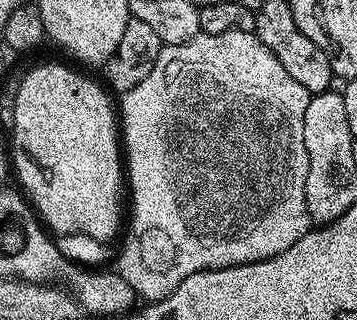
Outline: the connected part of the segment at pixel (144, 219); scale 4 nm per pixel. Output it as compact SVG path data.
M200 32L193 40L189 40L185 44L177 44L176 46L164 45L162 52L157 56L157 64L153 64L153 72L149 72L149 76L145 76L145 80L141 80L141 84L137 84L137 88L133 88L128 94L122 95L121 142L125 147L125 178L129 183L131 227L127 230L127 239L123 242L123 251L119 254L117 273L127 281L129 288L133 288L135 295L142 299L142 301L144 298L144 303L160 302L162 298L168 298L177 288L177 284L181 284L181 280L185 280L202 270L224 270L230 266L260 262L266 258L277 256L281 252L285 252L285 248L289 248L289 244L297 244L297 240L301 240L301 236L305 236L308 230L312 229L313 223L309 212L305 208L305 176L309 176L309 152L305 152L305 108L309 108L310 99L310 92L301 84L297 84L297 80L293 80L293 76L289 76L289 72L285 72L281 60L277 60L277 56L273 56L273 52L269 48L265 48L263 41L254 32L221 32L220 34Z

